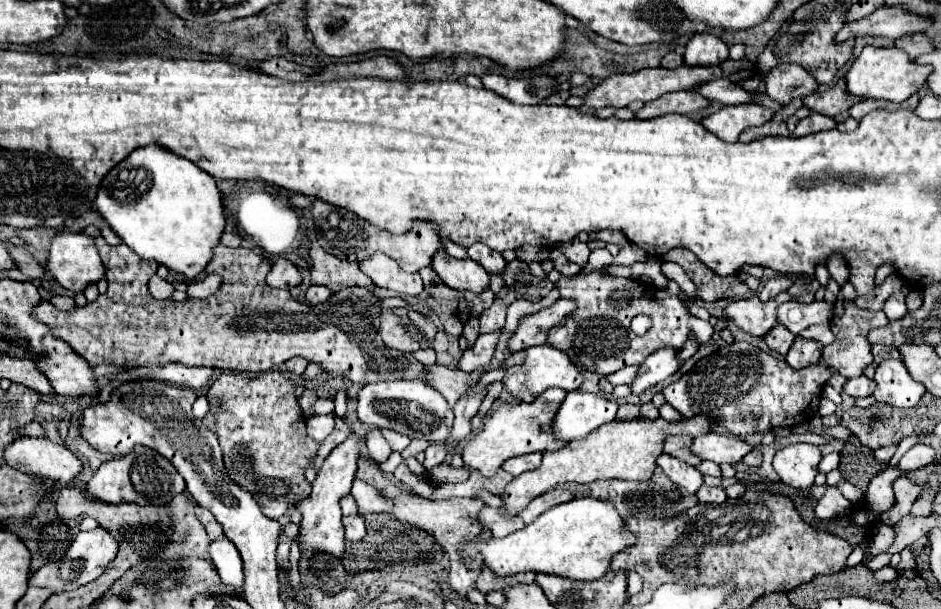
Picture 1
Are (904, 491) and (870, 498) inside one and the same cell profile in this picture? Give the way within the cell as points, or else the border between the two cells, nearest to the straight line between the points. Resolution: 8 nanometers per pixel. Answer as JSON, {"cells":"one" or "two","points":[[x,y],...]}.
{"cells":"two","points":[[882,514],[890,511],[894,504],[896,504],[893,483],[902,474]]}

